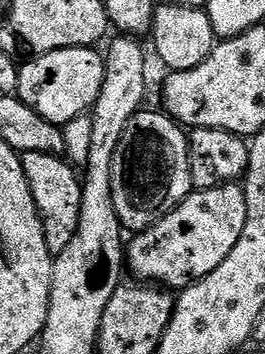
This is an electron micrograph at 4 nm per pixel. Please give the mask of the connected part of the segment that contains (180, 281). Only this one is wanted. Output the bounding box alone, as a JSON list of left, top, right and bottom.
[128,182,247,290]

